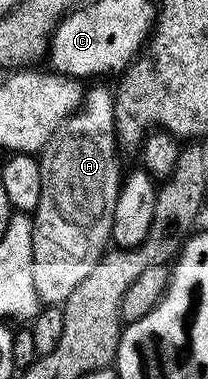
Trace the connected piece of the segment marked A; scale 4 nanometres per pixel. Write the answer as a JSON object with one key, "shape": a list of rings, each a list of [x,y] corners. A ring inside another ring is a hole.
{"shape":[[[90,86],[86,90],[85,98],[81,100],[81,105],[77,108],[77,112],[53,134],[51,141],[39,155],[42,171],[42,193],[39,196],[38,207],[31,216],[34,243],[34,285],[39,299],[45,305],[64,305],[67,297],[71,297],[71,292],[83,281],[83,277],[87,277],[87,273],[91,273],[91,269],[95,269],[95,265],[101,260],[101,256],[105,254],[111,243],[109,238],[111,221],[115,217],[115,201],[119,197],[119,189],[121,188],[121,180],[123,178],[121,163],[117,160],[117,123],[119,123],[119,117],[115,113],[115,105],[113,104],[114,92],[110,88],[108,91],[105,87],[92,87]]]}

